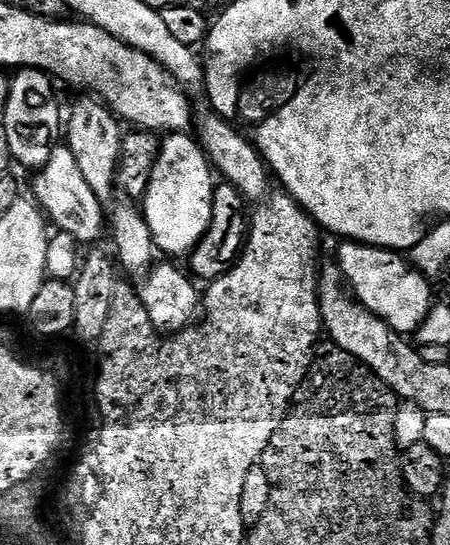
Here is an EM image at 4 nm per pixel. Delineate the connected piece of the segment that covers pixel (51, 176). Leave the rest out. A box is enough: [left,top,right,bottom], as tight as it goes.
[34,146,106,246]

